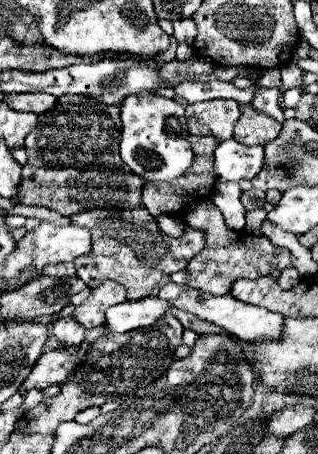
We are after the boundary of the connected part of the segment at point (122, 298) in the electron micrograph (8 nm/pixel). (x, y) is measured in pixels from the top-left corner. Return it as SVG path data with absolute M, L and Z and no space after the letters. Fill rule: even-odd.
M112 280L104 282L102 286L94 288L92 294L88 296L88 300L80 306L76 306L74 318L84 324L86 328L94 328L94 326L104 326L104 312L120 302L126 302L128 296L124 292L122 284L116 284Z

